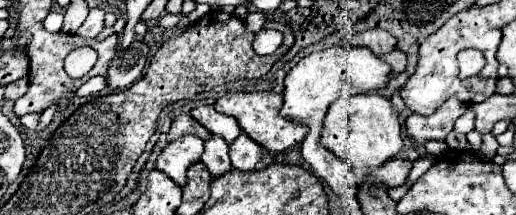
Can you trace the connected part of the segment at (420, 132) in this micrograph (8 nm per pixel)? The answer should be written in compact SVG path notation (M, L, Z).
M450 97L434 115L422 117L412 113L406 119L408 135L412 135L418 143L426 141L444 141L446 135L454 129L454 121L466 111L466 105L458 97Z

